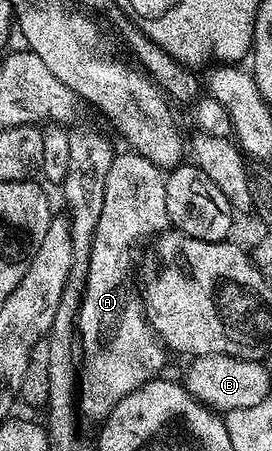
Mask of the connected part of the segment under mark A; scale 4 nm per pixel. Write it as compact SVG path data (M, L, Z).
M133 152L115 153L104 186L104 209L90 245L86 287L82 290L76 323L80 343L78 406L81 415L95 424L105 420L124 396L136 392L146 382L155 381L166 366L168 351L146 319L146 303L136 281L136 267L140 262L138 245L149 243L169 226L163 167Z

